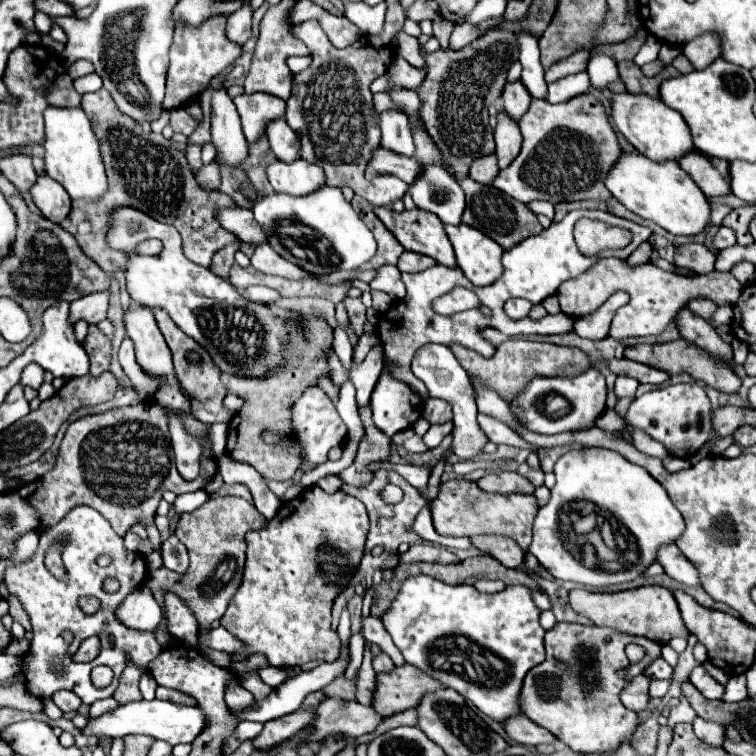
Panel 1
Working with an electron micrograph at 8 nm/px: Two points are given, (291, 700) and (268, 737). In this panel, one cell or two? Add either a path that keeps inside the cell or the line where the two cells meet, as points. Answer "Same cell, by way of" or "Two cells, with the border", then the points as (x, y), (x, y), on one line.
Two cells, with the border (264, 723), (289, 715), (291, 712), (296, 712), (309, 694), (323, 689)

